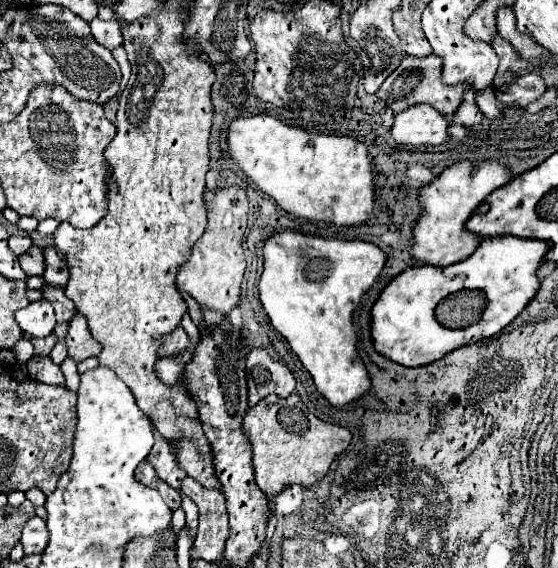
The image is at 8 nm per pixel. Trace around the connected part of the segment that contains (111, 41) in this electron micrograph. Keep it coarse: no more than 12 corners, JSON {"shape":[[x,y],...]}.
{"shape":[[91,21],[93,39],[105,49],[123,41],[113,21]]}

